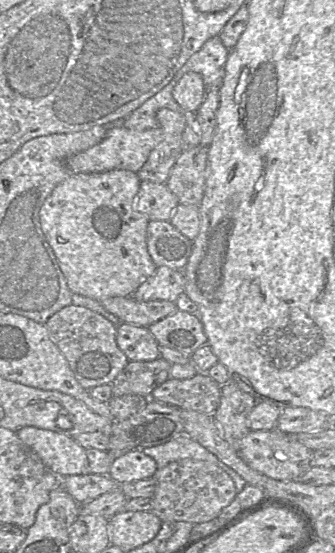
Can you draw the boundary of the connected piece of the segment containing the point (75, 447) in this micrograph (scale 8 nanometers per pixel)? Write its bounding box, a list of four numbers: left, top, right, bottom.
[17,426,90,477]

